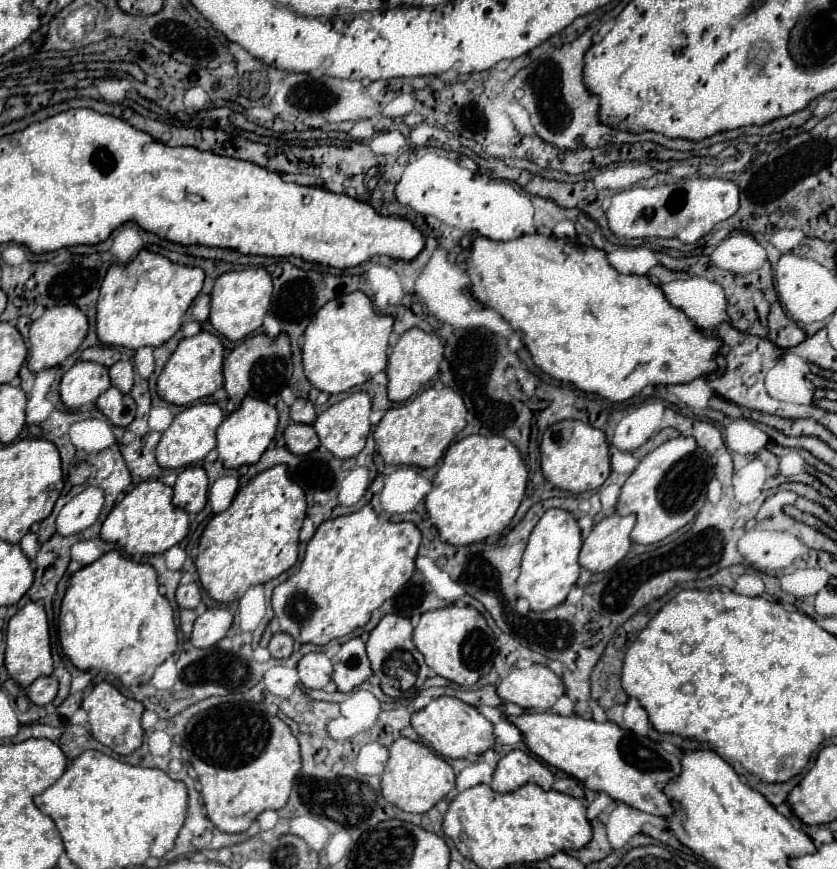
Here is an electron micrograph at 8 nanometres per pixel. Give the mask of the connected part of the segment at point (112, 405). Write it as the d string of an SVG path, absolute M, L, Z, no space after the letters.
M110 387L98 397L98 409L118 427L126 427L136 415L134 399L126 393L120 393L116 387Z

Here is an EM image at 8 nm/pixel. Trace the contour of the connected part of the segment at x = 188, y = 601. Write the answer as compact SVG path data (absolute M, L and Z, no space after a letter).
M186 583L176 589L176 601L180 609L194 609L200 603L200 587L196 583Z

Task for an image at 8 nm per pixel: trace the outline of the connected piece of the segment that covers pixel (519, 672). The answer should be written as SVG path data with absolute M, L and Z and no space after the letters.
M530 665L526 669L512 669L508 677L500 679L498 695L522 709L546 711L564 695L564 683L546 665Z

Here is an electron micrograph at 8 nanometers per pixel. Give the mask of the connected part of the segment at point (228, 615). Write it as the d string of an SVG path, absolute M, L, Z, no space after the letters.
M226 607L206 609L194 623L190 643L194 647L210 647L220 641L232 625L232 611Z

